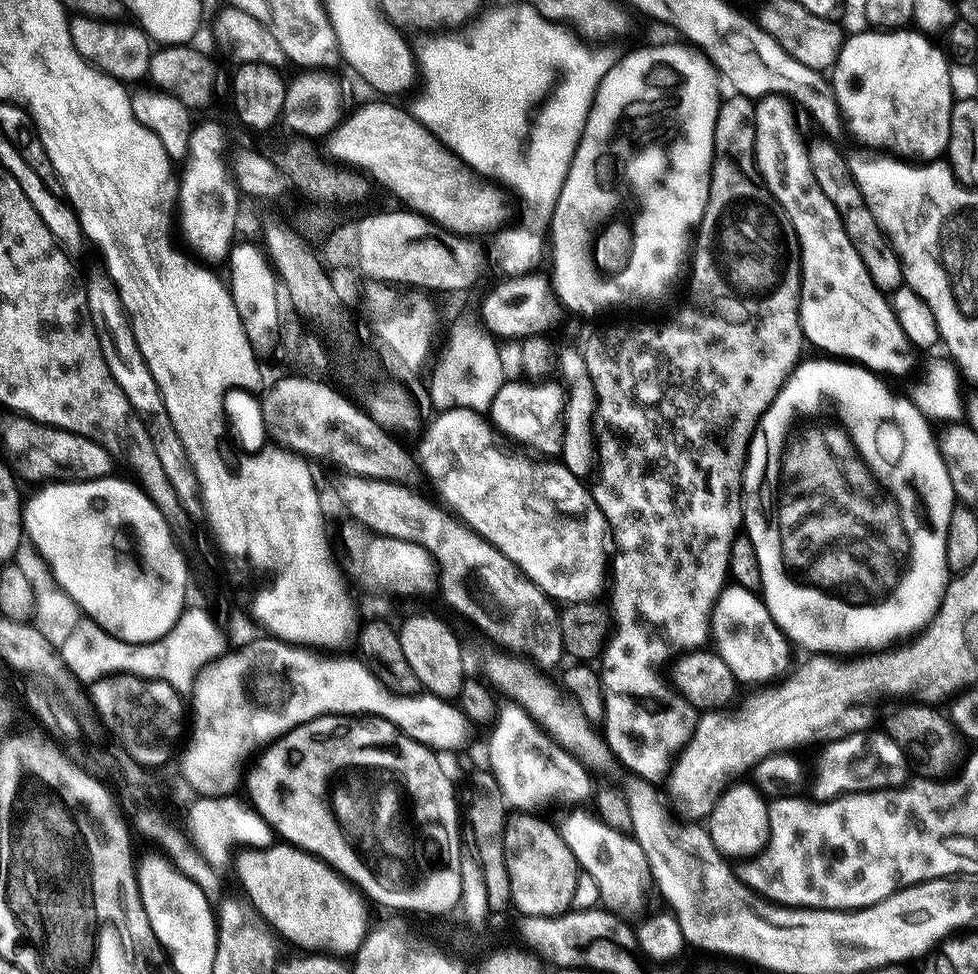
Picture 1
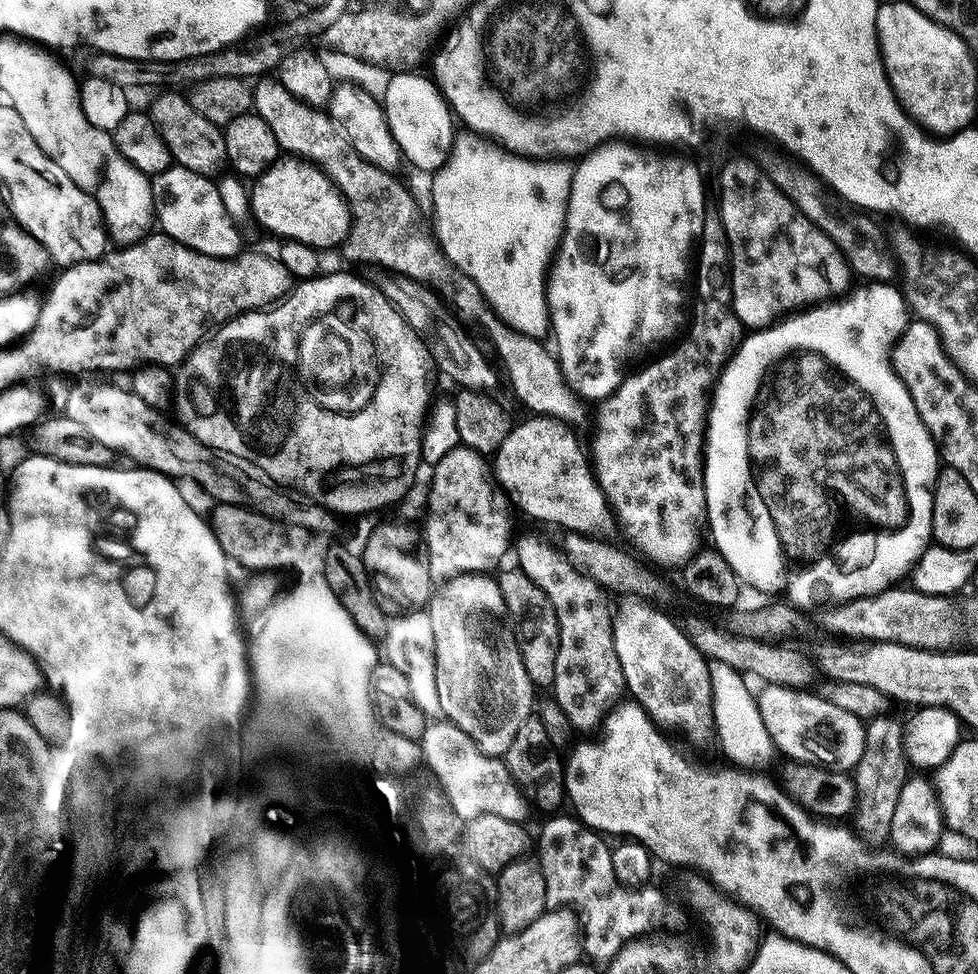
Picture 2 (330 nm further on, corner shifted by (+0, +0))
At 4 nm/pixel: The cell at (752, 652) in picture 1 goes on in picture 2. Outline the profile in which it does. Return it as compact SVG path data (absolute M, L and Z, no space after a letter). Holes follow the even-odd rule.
M764 684L758 692L762 722L770 734L775 751L785 752L792 762L820 765L837 770L855 769L864 749L865 721L834 706L812 690L788 688L784 684Z

